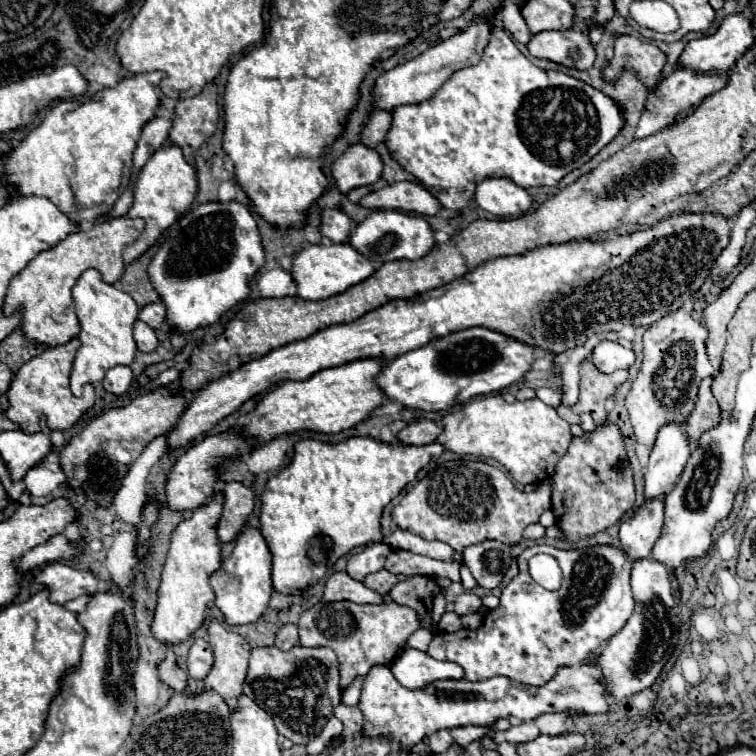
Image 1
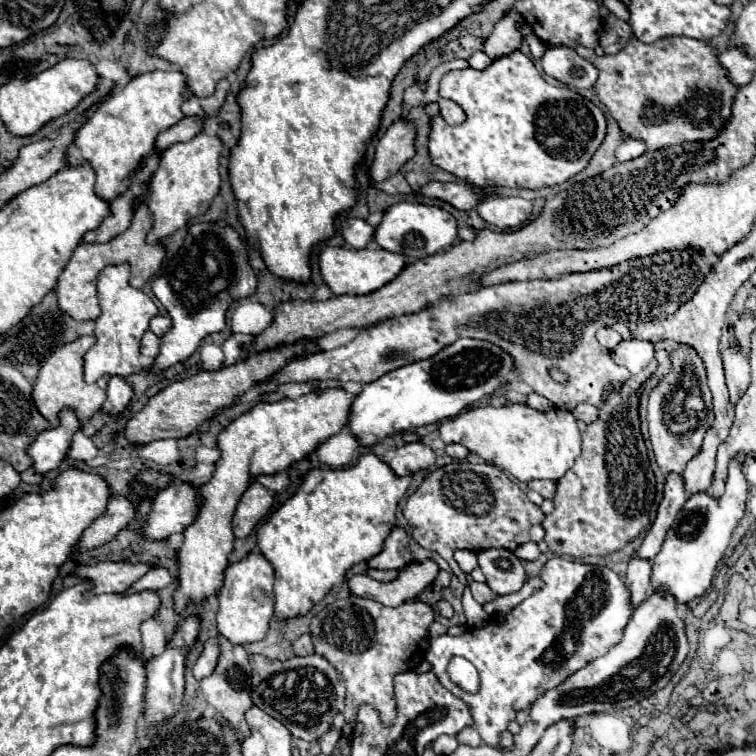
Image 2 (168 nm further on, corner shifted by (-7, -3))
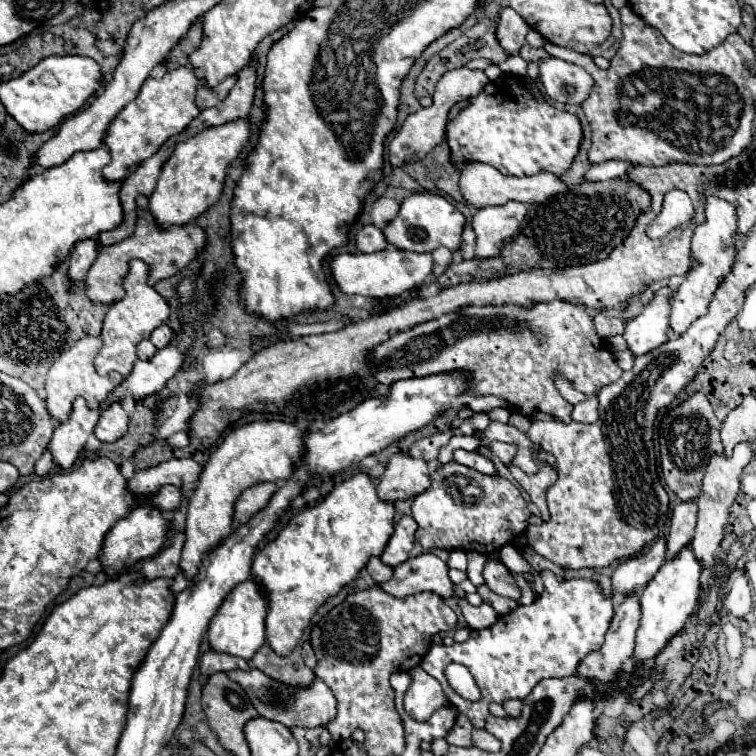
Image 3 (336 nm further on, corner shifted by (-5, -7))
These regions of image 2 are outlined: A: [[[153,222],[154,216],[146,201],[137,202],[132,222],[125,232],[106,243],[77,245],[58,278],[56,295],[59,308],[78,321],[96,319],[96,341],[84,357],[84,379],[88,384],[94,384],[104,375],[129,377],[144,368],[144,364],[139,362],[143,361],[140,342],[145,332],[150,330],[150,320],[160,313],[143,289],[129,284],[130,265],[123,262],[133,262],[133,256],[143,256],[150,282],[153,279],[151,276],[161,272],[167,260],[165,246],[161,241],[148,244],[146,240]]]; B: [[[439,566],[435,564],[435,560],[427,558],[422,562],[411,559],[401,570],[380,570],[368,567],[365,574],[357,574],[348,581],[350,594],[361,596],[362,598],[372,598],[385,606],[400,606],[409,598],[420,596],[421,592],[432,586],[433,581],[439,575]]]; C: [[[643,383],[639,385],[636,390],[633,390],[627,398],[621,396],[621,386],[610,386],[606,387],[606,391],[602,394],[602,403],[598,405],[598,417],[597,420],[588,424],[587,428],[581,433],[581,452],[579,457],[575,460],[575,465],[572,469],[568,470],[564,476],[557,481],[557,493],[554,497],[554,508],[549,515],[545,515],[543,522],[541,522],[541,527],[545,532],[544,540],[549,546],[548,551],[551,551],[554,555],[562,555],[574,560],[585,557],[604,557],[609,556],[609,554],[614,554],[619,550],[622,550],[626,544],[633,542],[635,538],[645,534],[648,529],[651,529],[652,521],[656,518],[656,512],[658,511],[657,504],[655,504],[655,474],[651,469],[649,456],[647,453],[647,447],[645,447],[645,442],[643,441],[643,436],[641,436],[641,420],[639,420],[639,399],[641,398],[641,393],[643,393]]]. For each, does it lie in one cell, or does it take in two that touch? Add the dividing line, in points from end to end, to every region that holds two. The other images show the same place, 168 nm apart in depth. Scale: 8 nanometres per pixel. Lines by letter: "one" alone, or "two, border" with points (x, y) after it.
A: two, border (124, 263), (107, 265), (98, 274), (97, 301), (99, 303), (99, 314), (96, 319)
B: two, border (398, 571), (397, 576), (389, 581), (379, 581), (365, 573)
C: one

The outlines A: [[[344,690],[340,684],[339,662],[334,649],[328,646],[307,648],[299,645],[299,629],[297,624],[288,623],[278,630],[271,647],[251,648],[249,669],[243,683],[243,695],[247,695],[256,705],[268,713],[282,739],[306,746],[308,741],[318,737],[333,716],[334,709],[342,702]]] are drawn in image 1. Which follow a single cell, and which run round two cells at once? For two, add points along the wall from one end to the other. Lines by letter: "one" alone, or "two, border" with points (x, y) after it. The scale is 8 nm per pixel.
A: two, border (298, 645), (294, 644), (287, 650), (272, 646)

